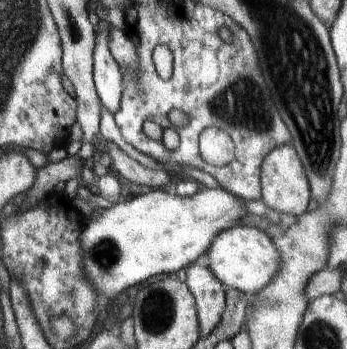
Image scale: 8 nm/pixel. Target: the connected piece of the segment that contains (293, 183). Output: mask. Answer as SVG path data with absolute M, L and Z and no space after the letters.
M292 144L277 147L265 155L261 164L261 199L275 213L301 216L309 208L311 188L299 155Z

